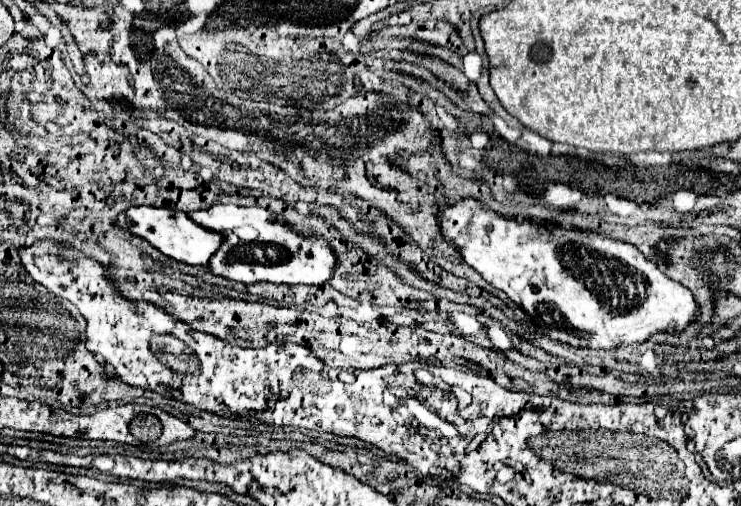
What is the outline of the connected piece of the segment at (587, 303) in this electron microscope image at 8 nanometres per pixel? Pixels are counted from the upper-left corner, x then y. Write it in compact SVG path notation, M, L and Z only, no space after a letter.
M464 197L456 205L438 207L442 237L452 243L464 261L476 269L490 285L504 291L532 319L534 327L550 339L588 349L614 349L620 345L642 343L658 331L682 331L698 317L692 293L666 277L656 263L648 261L634 245L616 241L608 235L582 229L550 229L530 221L516 221L490 211L482 201Z

